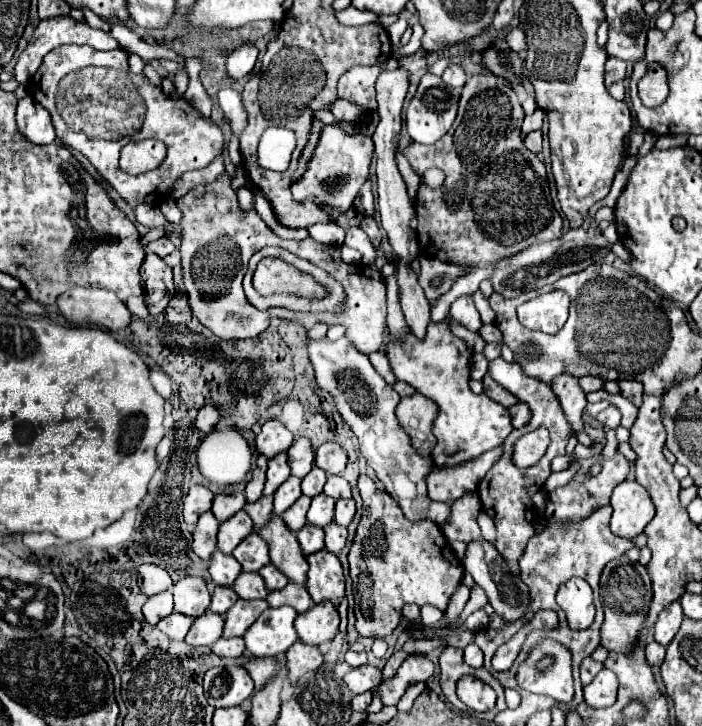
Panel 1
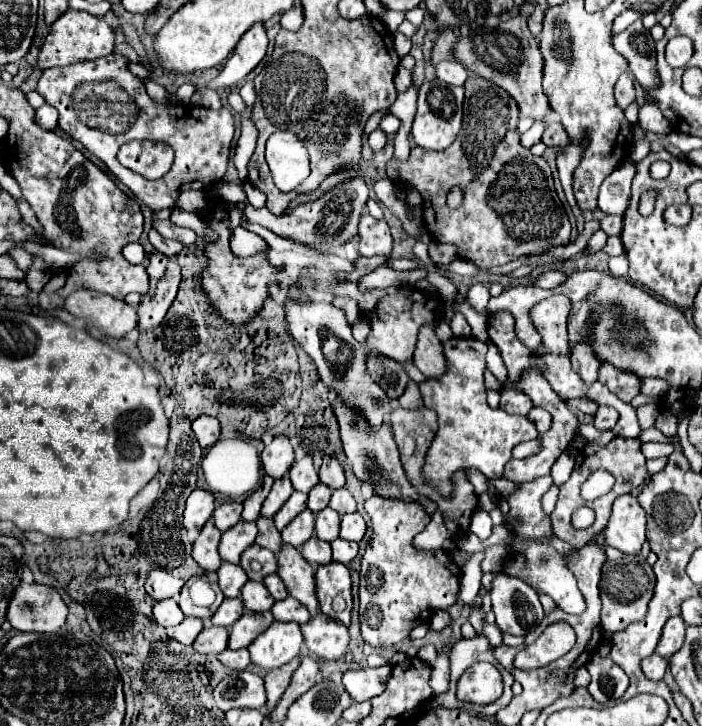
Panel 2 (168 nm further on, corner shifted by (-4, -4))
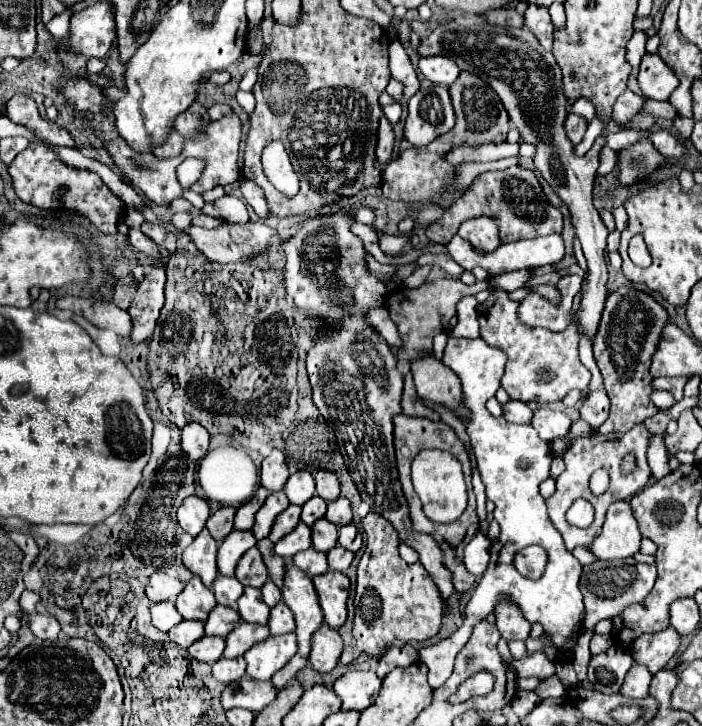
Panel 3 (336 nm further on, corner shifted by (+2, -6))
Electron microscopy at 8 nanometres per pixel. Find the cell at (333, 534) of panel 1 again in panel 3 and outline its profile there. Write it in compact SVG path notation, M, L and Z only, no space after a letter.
M334 546L332 552L328 552L328 564L330 570L338 570L338 572L346 572L348 566L352 564L354 554L350 550L344 550L342 546Z

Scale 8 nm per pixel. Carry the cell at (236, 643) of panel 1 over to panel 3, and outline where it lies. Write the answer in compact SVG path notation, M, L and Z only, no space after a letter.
M240 656L240 658L232 658L232 660L220 658L220 660L216 660L214 666L212 666L214 678L216 678L218 682L222 682L222 684L230 684L230 682L242 678L244 672L246 672L246 662L244 662L242 656Z

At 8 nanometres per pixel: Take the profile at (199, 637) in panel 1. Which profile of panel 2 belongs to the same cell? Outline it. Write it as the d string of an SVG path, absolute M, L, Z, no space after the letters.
M206 626L194 640L194 650L200 654L220 654L228 648L228 632L222 626Z

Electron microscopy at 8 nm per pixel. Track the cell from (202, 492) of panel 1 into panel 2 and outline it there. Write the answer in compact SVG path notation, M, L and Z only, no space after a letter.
M194 490L186 500L184 510L184 528L186 530L200 530L214 512L214 496L206 490Z

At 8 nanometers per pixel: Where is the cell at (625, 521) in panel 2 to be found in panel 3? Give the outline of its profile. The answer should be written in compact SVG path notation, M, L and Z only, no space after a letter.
M620 500L608 508L602 534L594 540L590 550L598 560L622 560L638 552L640 540L638 522L632 516L628 500Z

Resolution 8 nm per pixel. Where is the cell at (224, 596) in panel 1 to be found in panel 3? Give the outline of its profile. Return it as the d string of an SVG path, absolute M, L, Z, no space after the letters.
M218 604L218 606L212 610L212 614L208 616L208 620L206 620L206 634L226 636L238 622L240 622L238 610Z

